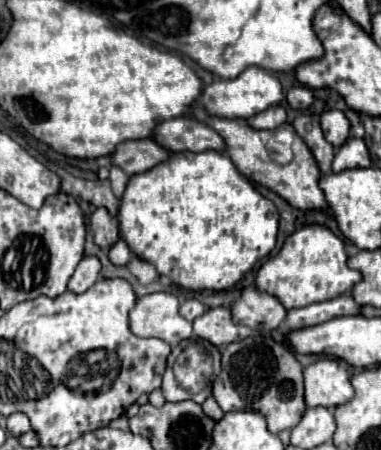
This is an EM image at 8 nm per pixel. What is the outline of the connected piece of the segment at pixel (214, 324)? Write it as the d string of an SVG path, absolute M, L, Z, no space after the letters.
M216 307L216 309L208 309L206 315L194 319L194 335L220 347L252 335L252 329L234 325L230 319L230 309Z

